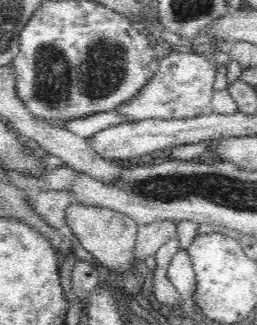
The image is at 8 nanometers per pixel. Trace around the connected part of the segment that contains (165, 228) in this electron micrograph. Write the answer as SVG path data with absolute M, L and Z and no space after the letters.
M174 219L141 224L136 235L133 250L134 261L145 261L147 257L155 256L156 251L162 245L165 245L172 237L177 236L178 224L179 221Z

